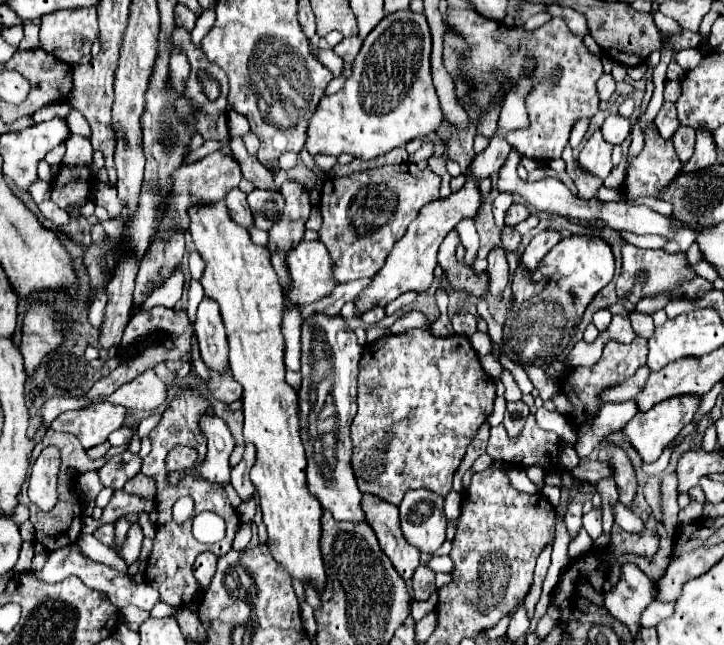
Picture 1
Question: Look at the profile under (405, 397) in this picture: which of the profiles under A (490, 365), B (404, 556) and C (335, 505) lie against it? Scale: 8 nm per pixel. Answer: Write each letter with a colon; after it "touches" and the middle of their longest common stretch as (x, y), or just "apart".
A: touches (484, 370)
B: touches (382, 499)
C: touches (351, 423)

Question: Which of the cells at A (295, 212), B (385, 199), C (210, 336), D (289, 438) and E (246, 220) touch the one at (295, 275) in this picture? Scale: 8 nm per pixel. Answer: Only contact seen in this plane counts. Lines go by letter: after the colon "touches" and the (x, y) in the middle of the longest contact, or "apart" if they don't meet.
A: touches (294, 246)
B: touches (331, 260)
C: apart
D: touches (283, 293)
E: apart

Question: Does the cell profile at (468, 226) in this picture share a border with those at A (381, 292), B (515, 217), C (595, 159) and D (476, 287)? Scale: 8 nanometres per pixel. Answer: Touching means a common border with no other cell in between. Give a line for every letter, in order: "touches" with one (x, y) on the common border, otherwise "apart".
A: touches (462, 220)
B: apart
C: apart
D: touches (458, 235)

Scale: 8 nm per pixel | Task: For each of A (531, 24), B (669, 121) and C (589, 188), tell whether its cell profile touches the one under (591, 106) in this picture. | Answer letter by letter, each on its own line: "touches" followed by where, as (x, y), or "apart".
A: touches (537, 27)
B: apart
C: touches (562, 150)

